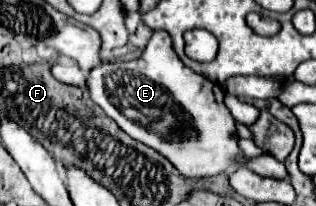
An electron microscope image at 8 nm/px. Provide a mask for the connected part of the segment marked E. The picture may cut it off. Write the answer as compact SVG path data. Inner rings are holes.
M155 30L137 60L115 60L91 68L87 88L91 100L99 104L123 132L161 152L187 178L225 174L239 168L245 158L239 148L235 120L223 104L223 88L187 68L179 56L175 56L171 36L163 30Z

